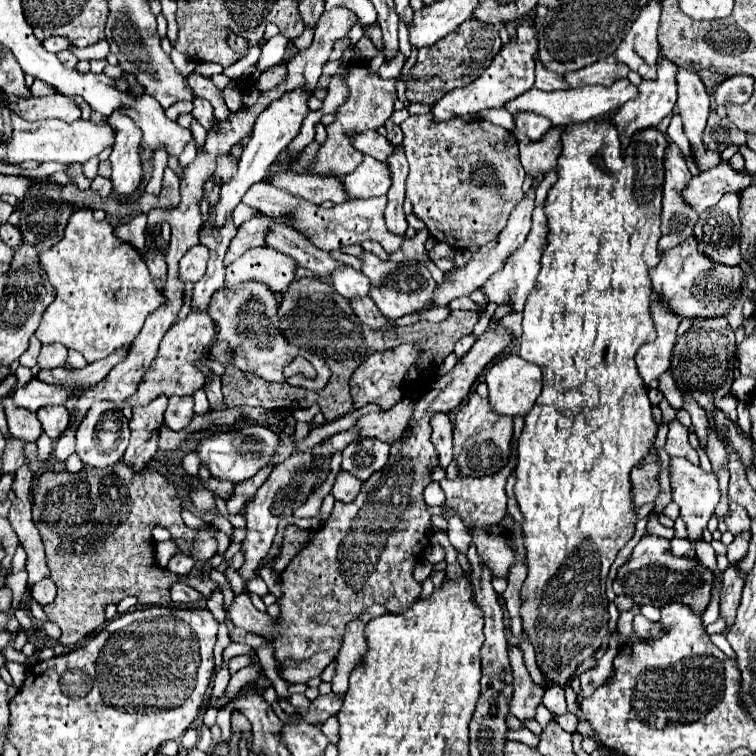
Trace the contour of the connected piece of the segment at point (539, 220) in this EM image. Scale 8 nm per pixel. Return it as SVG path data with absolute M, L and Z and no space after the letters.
M543 204L535 206L533 216L531 216L531 230L529 236L525 238L525 242L517 248L517 252L513 252L513 256L509 256L509 260L505 262L505 268L501 272L497 272L497 276L491 276L483 286L481 292L485 292L489 302L497 302L501 304L513 304L513 312L521 312L525 306L525 300L529 296L529 292L535 286L535 278L539 274L539 260L541 260L541 246L545 246L545 214L543 214Z

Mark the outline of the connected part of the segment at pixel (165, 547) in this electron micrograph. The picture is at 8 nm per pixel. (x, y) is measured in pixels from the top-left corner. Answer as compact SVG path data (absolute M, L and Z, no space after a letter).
M167 540L167 542L157 542L155 544L155 560L157 560L157 564L161 566L161 568L167 568L167 564L169 564L169 560L175 556L175 554L179 554L181 550L175 546L175 544L171 544L171 540Z

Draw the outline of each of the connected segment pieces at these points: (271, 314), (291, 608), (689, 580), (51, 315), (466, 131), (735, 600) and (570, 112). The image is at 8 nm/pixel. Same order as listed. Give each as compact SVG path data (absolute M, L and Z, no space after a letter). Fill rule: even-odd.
M255 280L239 284L237 288L219 288L213 294L207 314L219 330L217 342L225 342L231 350L231 366L249 374L257 374L265 380L283 378L283 368L291 364L301 350L285 340L279 328L277 308L277 294Z
M499 322L489 324L485 334L481 334L477 342L471 346L471 350L463 358L459 358L455 368L445 376L437 378L427 388L427 392L423 392L423 396L417 400L413 408L413 416L409 420L409 428L403 432L401 440L393 442L391 446L389 464L381 472L375 472L369 480L365 480L359 496L353 502L349 504L335 502L329 520L323 522L323 526L313 536L311 544L291 560L289 568L281 572L281 598L279 598L281 616L277 618L277 624L281 630L277 632L277 636L273 636L273 650L277 660L277 674L287 684L307 682L309 678L319 676L339 652L345 626L371 604L383 604L389 612L399 614L419 598L421 584L415 582L413 568L417 558L421 558L421 552L425 552L429 544L427 528L431 524L431 514L427 512L423 490L431 482L429 470L439 464L435 446L431 444L429 420L437 412L449 414L455 408L459 408L465 396L471 392L475 380L485 372L485 368L491 364L491 360L495 360L495 356L507 350L511 340L513 340L511 332L505 330Z
M645 534L627 564L623 564L617 572L617 580L613 582L615 594L631 596L637 604L665 606L671 602L685 604L693 608L693 612L703 614L711 602L715 576L709 568L705 568L695 556L673 556L669 548L669 540Z
M77 210L65 230L63 240L39 256L41 268L55 286L57 296L43 314L35 336L43 342L61 342L85 356L87 362L107 358L141 332L147 316L165 304L143 256L113 234L109 222L93 220L91 210ZM111 276L111 286L107 278Z
M419 114L419 116L409 116L403 124L401 124L401 130L405 134L405 140L403 140L403 146L405 146L405 154L407 154L407 160L409 160L409 176L407 176L407 198L411 200L413 204L413 212L419 220L425 222L429 234L437 240L437 242L445 242L449 244L451 248L455 250L463 250L463 248L471 248L471 246L485 246L487 242L491 242L507 224L507 218L511 214L511 210L521 202L523 198L523 178L525 178L525 170L521 168L521 162L519 162L519 148L517 148L517 138L513 132L501 128L501 126L495 126L487 120L469 120L469 122L463 122L461 118L453 118L453 120L447 120L447 122L435 122L431 114Z
M729 566L723 572L723 586L721 586L721 602L719 602L719 616L725 618L727 628L731 628L731 624L735 622L735 612L741 600L741 588L743 588L743 580L737 572L737 568Z
M623 78L623 80L617 80L609 88L605 88L605 86L583 86L583 88L561 90L561 92L541 92L537 88L531 88L529 92L507 102L505 108L511 114L535 112L535 114L549 118L553 124L573 124L573 122L585 122L591 118L599 118L599 116L623 106L627 100L633 100L635 96L637 96L637 88L627 78Z

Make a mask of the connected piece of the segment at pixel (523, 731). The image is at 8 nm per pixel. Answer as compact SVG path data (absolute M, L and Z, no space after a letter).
M521 726L519 730L509 730L507 732L507 740L515 740L515 742L521 742L521 744L529 744L533 748L539 744L539 736L531 734L525 726Z

